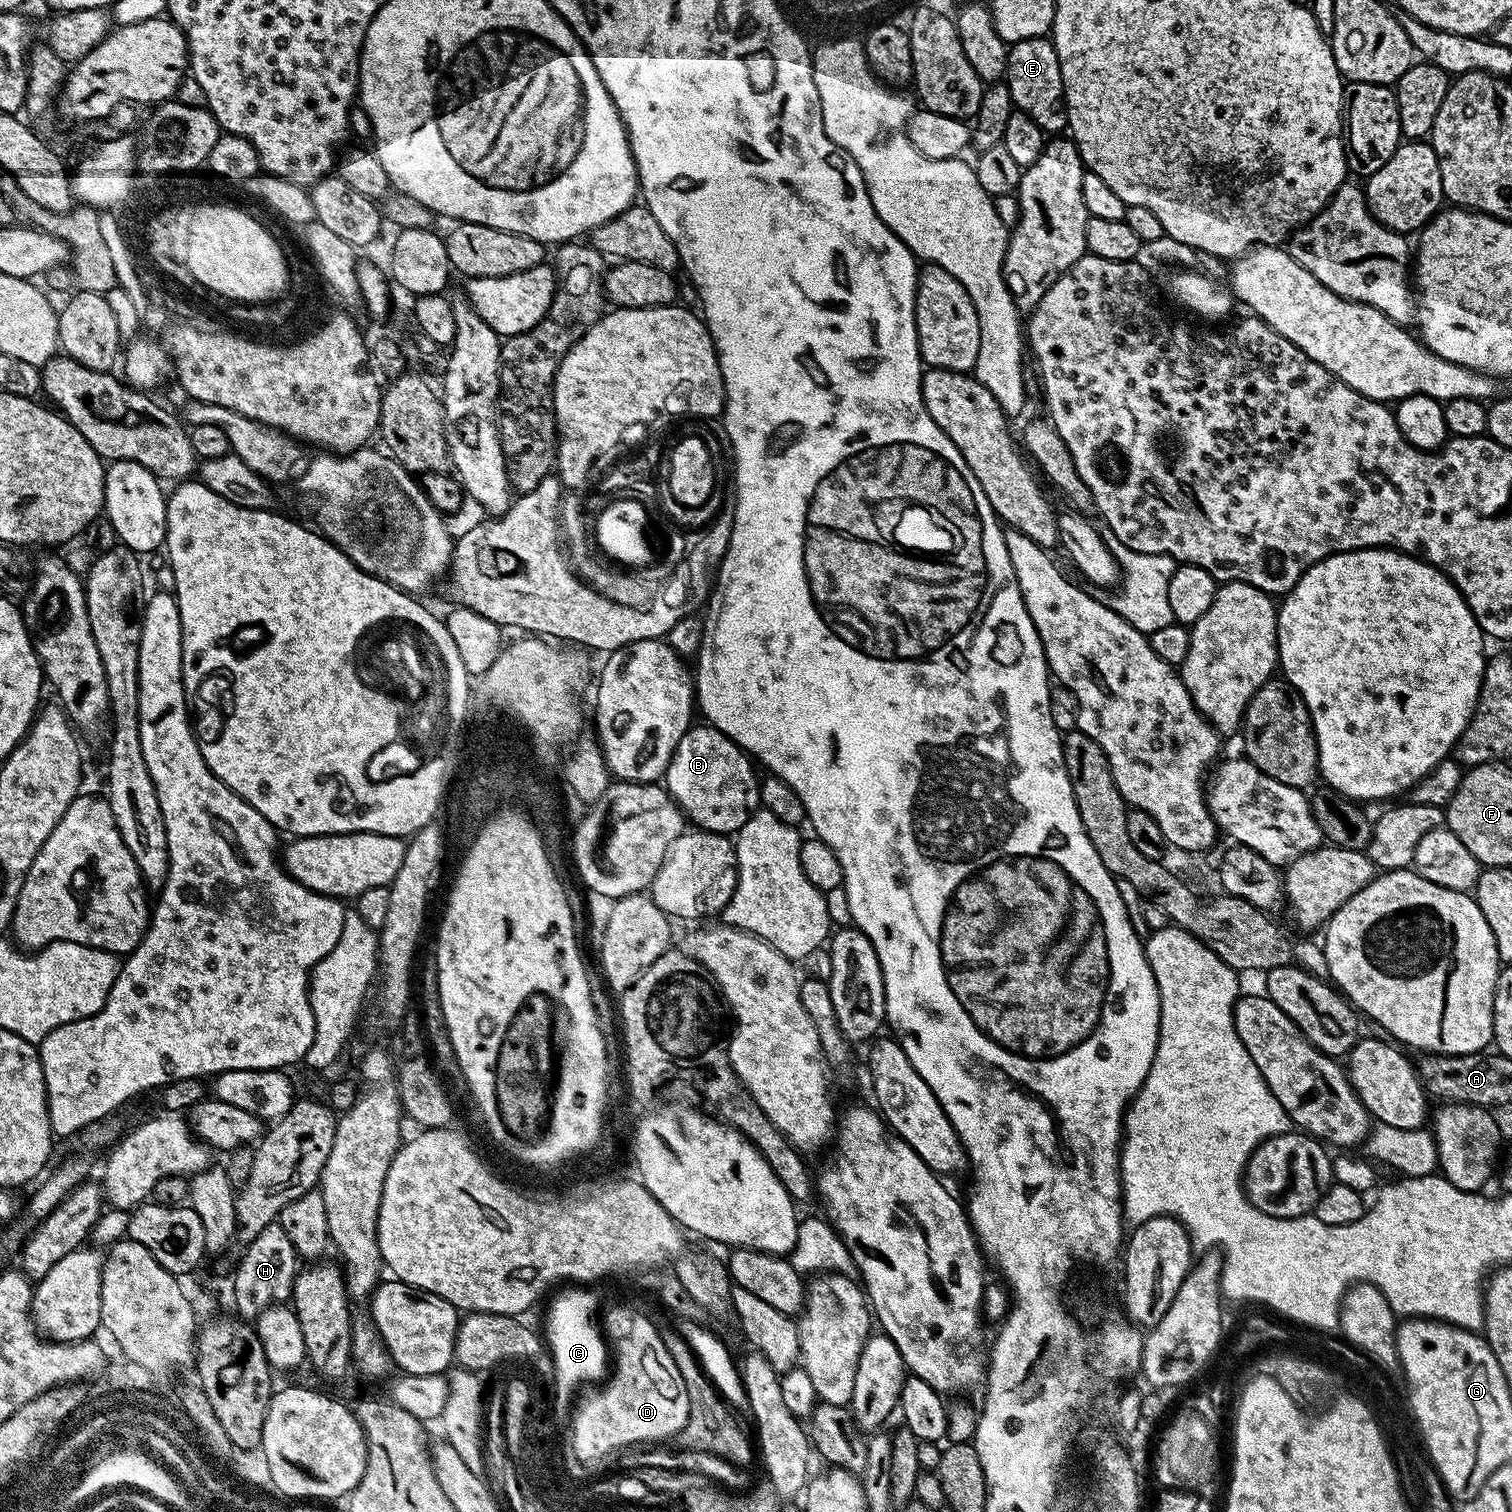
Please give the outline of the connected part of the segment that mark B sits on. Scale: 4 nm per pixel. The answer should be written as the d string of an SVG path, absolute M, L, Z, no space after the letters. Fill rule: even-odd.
M700 722L678 742L662 784L697 829L735 834L760 808L760 780L752 767L753 761L743 748L718 729Z

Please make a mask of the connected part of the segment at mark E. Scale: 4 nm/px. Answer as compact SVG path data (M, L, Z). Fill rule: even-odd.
M1026 38L1008 50L1006 83L1015 111L1024 112L1046 134L1060 134L1068 127L1068 110L1064 106L1064 83L1056 47L1051 39Z

